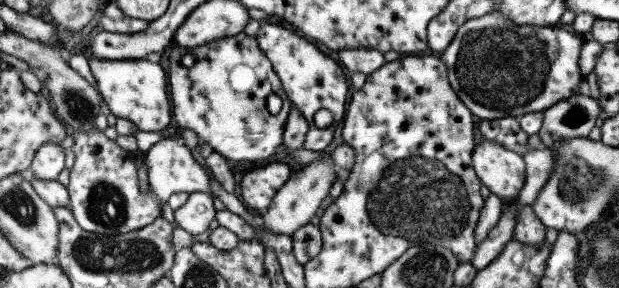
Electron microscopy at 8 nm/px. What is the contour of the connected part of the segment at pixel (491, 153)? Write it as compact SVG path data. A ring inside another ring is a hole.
M477 139L471 152L471 167L491 194L505 199L518 194L525 179L522 156L496 142Z

